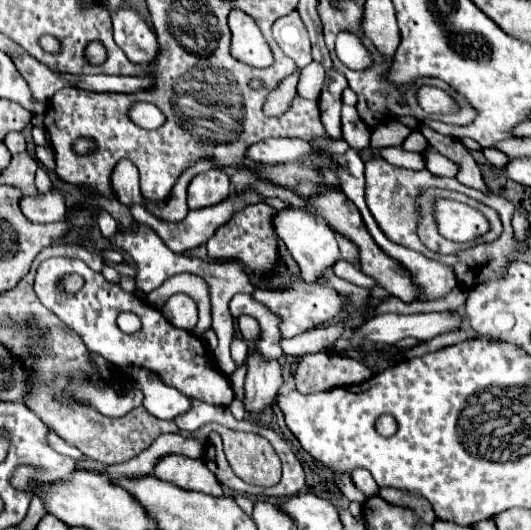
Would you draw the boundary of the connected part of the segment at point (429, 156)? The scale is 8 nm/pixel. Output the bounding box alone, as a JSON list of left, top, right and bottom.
[421,147,457,177]

